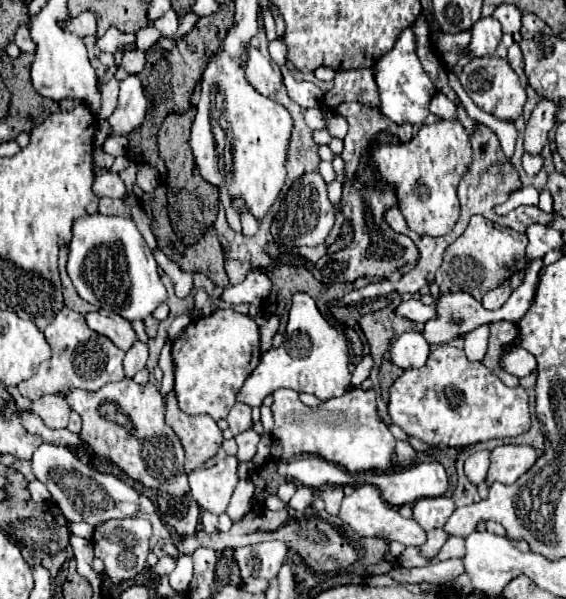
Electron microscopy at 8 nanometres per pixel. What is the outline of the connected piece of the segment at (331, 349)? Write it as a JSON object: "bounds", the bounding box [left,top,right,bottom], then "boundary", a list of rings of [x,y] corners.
{"bounds":[237,292,351,406],"boundary":[[[299,292],[293,296],[293,306],[289,310],[289,322],[283,344],[271,350],[269,354],[261,356],[259,366],[251,372],[251,376],[239,390],[237,400],[249,406],[261,406],[263,398],[273,394],[277,388],[289,388],[299,394],[307,392],[321,400],[329,400],[349,390],[351,374],[347,366],[349,344],[345,334],[327,324],[327,320],[321,316],[321,312],[315,306],[315,300],[309,294]]]}

